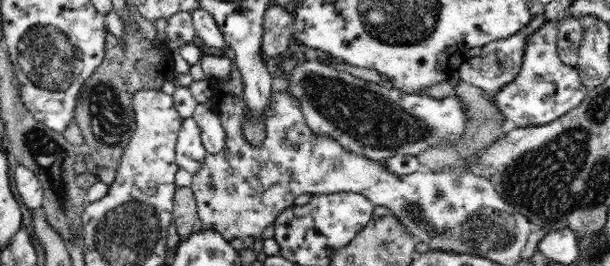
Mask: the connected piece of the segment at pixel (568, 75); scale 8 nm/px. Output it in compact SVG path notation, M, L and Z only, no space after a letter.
M544 21L543 25L528 36L524 48L524 62L518 76L500 91L492 93L494 105L511 127L536 127L552 123L577 108L587 94L575 67L562 63L557 50L560 21Z

